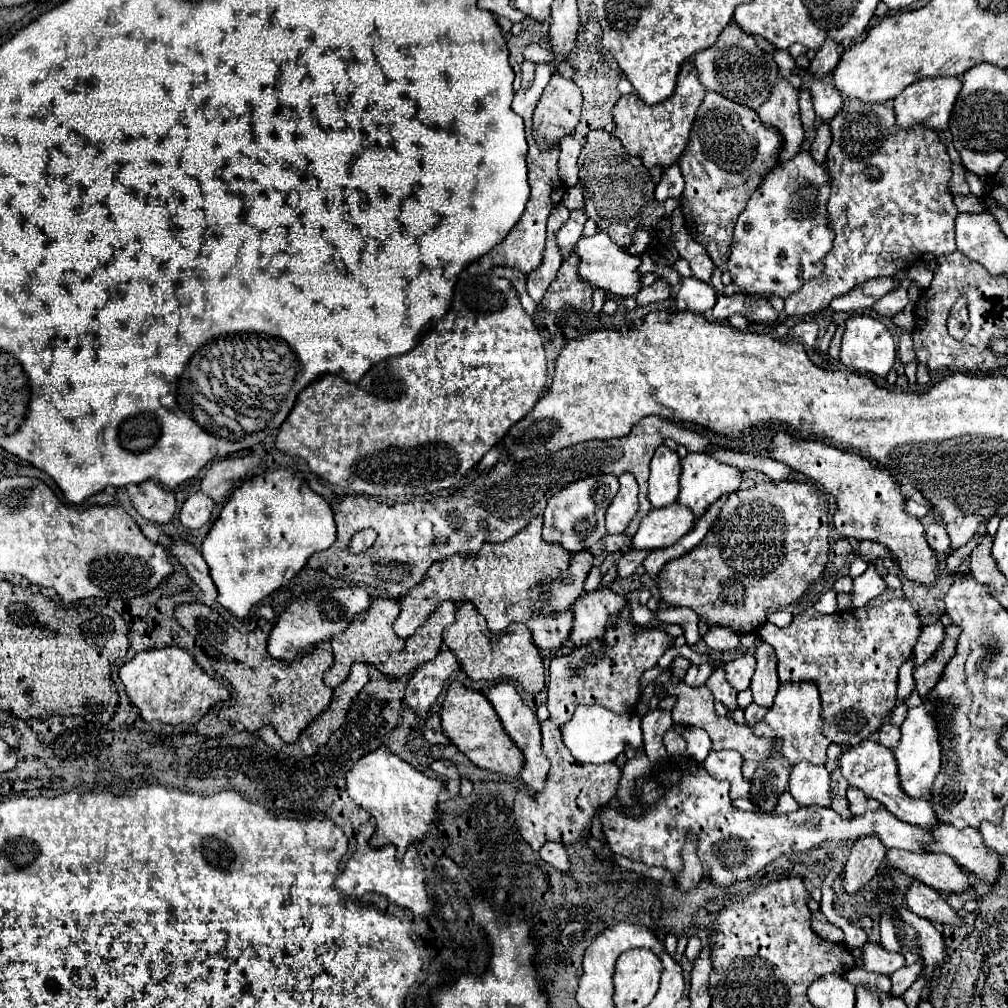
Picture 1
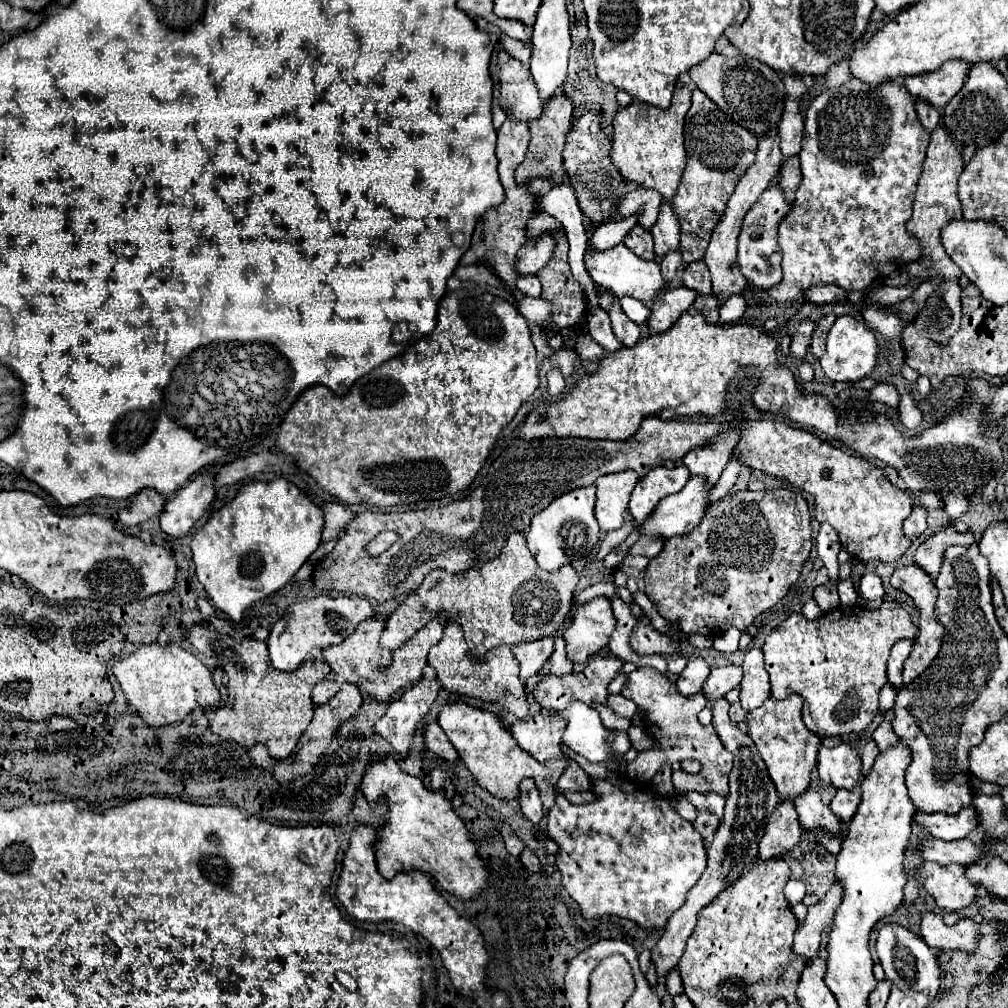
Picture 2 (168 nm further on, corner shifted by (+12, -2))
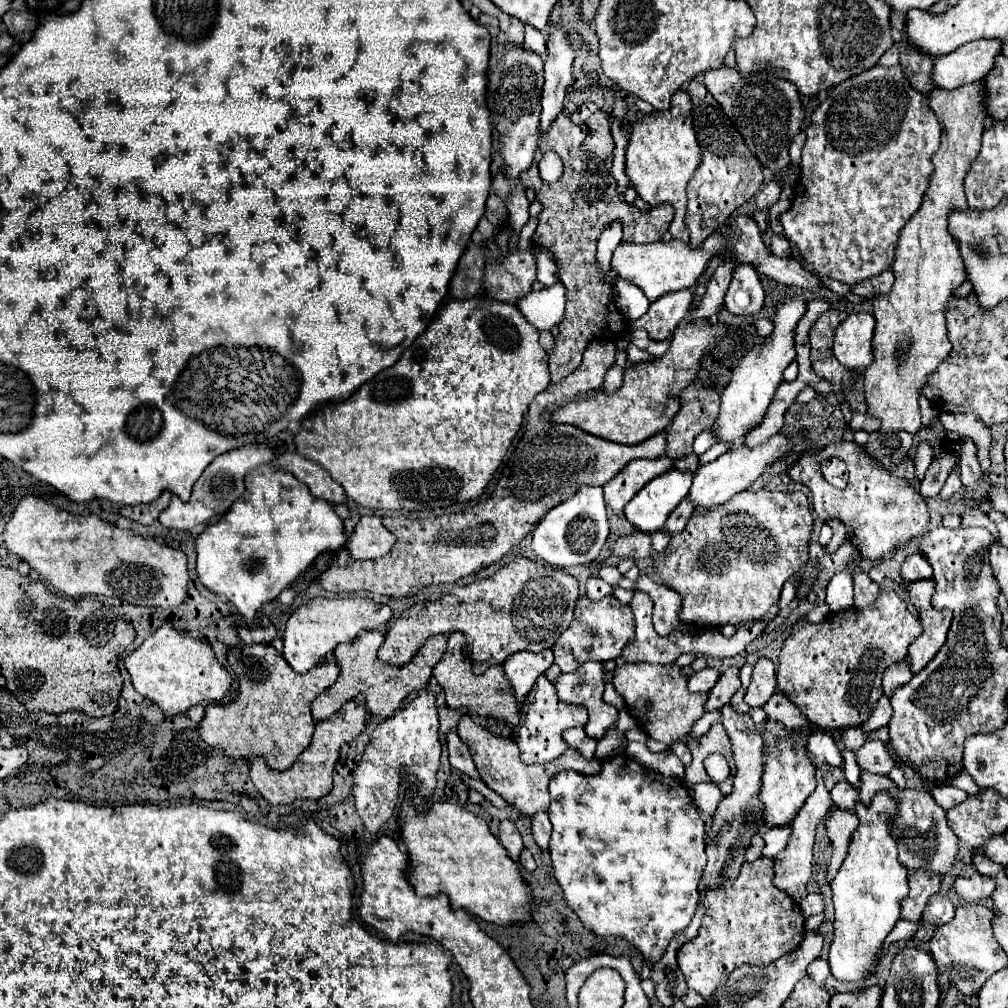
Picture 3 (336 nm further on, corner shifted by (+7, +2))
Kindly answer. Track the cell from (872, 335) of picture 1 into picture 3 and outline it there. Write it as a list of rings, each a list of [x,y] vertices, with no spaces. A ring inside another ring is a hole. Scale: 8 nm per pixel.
[[[859,312],[849,314],[849,318],[835,330],[833,354],[849,370],[865,370],[873,362],[873,314]]]

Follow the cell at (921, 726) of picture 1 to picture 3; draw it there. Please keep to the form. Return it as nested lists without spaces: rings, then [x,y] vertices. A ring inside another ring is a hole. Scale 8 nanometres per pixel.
[[[881,792],[871,806],[855,808],[859,828],[853,834],[849,854],[831,882],[835,904],[835,940],[829,950],[831,974],[839,980],[855,982],[873,974],[875,954],[885,936],[899,920],[899,900],[907,896],[907,868],[897,860],[897,842],[889,834],[889,818],[895,816],[895,802]]]

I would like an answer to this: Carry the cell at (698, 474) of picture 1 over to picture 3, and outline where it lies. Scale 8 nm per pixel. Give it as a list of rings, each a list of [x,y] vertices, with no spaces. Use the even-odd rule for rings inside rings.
[[[801,296],[785,298],[783,304],[775,308],[773,318],[773,332],[765,338],[763,344],[755,344],[735,366],[731,382],[721,394],[721,412],[715,424],[719,426],[717,438],[719,442],[731,444],[731,448],[743,446],[745,434],[753,428],[753,424],[759,424],[765,416],[765,408],[773,400],[773,392],[783,382],[785,368],[795,360],[795,326],[801,320],[801,316],[807,312],[807,302]]]

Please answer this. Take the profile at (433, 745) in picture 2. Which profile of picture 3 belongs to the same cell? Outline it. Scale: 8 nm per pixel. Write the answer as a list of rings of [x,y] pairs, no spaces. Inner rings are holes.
[[[455,730],[447,734],[447,748],[449,748],[449,762],[455,770],[465,772],[471,778],[481,778],[475,764],[473,764],[473,760],[471,760],[471,754],[469,754],[467,746],[461,742],[461,738],[457,736]]]

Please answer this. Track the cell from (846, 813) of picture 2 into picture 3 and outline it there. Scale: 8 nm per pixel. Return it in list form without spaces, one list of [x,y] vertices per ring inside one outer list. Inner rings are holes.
[[[837,782],[833,788],[831,788],[831,796],[833,796],[833,804],[837,808],[845,808],[845,810],[853,810],[855,804],[857,804],[857,796],[859,792],[849,784],[849,782]]]

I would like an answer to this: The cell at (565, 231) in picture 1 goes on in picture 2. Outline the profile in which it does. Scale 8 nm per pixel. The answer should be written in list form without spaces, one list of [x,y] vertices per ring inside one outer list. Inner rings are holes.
[[[542,232],[536,238],[528,238],[526,244],[518,252],[516,268],[520,274],[536,274],[548,260],[556,248],[556,236],[552,232]]]

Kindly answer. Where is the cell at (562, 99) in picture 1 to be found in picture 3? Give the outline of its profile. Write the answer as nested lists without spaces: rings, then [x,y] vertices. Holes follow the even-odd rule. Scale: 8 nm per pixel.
[[[561,112],[553,122],[553,128],[541,136],[535,152],[535,162],[527,172],[521,174],[521,184],[533,186],[537,198],[543,204],[543,210],[539,214],[539,224],[533,234],[533,242],[553,252],[559,268],[559,280],[567,288],[565,316],[557,326],[559,332],[555,334],[555,348],[549,352],[551,382],[557,382],[577,370],[577,366],[581,364],[581,356],[591,340],[605,338],[617,342],[629,334],[627,328],[629,320],[617,310],[613,298],[613,284],[617,272],[609,272],[609,276],[605,276],[595,260],[597,240],[605,230],[605,226],[613,222],[621,222],[623,226],[621,242],[645,244],[645,242],[659,242],[661,236],[669,230],[669,224],[673,220],[673,208],[669,204],[659,206],[659,210],[647,210],[647,212],[629,206],[617,190],[617,182],[611,174],[611,164],[583,150],[583,140],[587,136],[589,136],[587,126],[573,124],[569,114]],[[547,150],[557,152],[565,164],[563,176],[551,186],[541,182],[539,168],[537,168],[541,156]]]

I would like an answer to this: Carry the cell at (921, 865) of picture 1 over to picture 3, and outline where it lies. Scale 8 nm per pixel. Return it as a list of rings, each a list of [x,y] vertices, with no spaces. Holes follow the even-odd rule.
[[[975,866],[967,868],[963,876],[955,880],[955,892],[967,900],[967,902],[977,902],[983,898],[989,898],[995,890],[995,880],[989,876],[981,876]]]

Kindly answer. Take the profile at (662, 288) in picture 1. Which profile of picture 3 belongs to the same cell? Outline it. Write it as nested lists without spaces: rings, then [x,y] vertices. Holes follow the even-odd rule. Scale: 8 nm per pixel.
[[[679,90],[671,100],[669,110],[653,112],[651,116],[645,116],[641,122],[633,126],[631,140],[627,146],[627,176],[635,186],[637,194],[649,206],[671,204],[675,208],[675,218],[671,222],[671,236],[675,240],[689,242],[689,232],[685,228],[685,188],[699,164],[701,150],[691,124],[691,98],[687,92]]]

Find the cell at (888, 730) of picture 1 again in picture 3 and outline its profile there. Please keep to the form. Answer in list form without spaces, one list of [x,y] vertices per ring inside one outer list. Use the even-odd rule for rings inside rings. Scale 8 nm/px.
[[[867,740],[863,748],[857,752],[857,764],[863,772],[889,774],[893,768],[893,760],[889,758],[885,744],[881,740]]]

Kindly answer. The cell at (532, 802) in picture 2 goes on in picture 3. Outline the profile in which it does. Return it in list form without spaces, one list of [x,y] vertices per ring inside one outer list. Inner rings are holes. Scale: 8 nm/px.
[[[537,812],[531,820],[533,824],[533,838],[537,842],[537,846],[543,852],[549,852],[549,840],[551,840],[551,822],[549,816],[545,812]]]

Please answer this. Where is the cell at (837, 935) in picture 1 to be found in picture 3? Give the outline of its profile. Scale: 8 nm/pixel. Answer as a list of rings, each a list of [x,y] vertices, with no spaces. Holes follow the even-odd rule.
[[[815,770],[815,778],[817,778],[817,788],[815,792],[807,798],[805,806],[801,808],[801,812],[797,814],[797,818],[793,820],[793,836],[789,838],[789,844],[785,846],[785,852],[781,852],[781,856],[775,858],[775,878],[773,884],[777,884],[777,888],[789,892],[789,896],[793,896],[797,902],[801,902],[807,896],[805,884],[811,878],[811,862],[813,862],[813,844],[815,844],[815,832],[817,832],[817,824],[829,814],[829,808],[833,806],[831,802],[831,794],[827,792],[825,784],[823,784],[823,776],[821,770]]]

